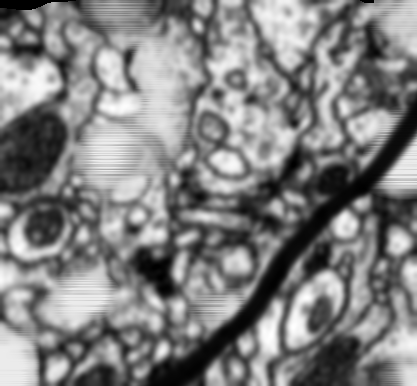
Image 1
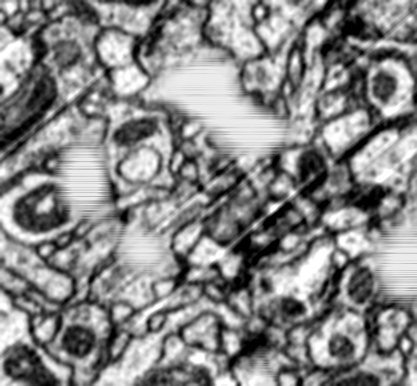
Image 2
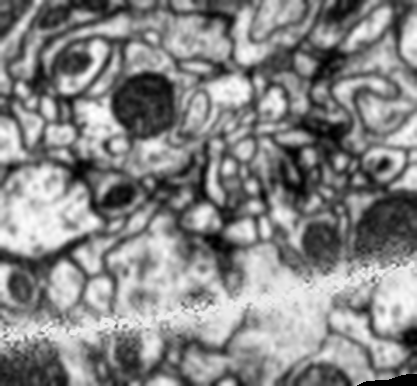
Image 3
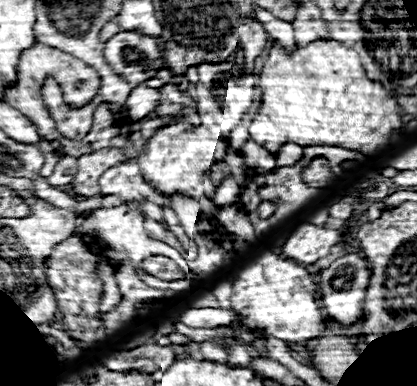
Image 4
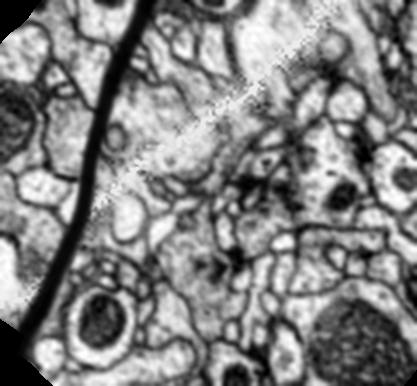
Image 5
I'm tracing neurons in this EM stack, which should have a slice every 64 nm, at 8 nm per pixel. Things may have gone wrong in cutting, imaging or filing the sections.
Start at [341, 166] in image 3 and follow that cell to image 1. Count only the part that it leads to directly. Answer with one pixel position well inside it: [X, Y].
[83, 234]

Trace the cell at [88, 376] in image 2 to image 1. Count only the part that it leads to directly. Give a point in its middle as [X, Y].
[100, 374]

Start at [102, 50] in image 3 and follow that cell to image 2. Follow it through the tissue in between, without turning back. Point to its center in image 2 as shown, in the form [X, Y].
[343, 340]

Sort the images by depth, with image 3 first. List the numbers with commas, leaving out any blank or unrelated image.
3, 4, 1, 5, 2

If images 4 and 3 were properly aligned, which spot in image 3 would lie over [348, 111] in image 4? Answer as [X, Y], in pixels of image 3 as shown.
[275, 338]

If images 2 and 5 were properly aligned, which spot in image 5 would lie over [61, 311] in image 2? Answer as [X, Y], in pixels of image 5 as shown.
[200, 371]

